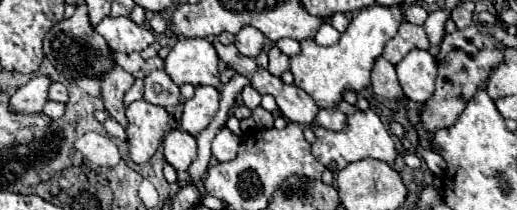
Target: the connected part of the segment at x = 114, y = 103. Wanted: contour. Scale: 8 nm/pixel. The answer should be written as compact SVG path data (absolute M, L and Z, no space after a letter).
M113 66L113 70L101 80L103 88L103 104L111 118L115 118L123 128L127 128L127 118L125 118L125 106L123 106L123 96L131 88L135 78L125 72L121 66Z

